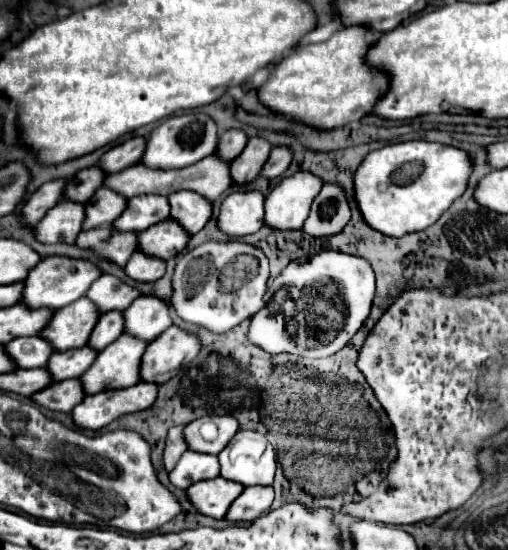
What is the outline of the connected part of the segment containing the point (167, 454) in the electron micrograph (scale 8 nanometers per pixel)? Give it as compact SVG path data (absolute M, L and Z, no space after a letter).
M182 425L180 427L172 427L168 431L168 437L166 437L166 447L164 447L164 469L166 471L172 471L176 467L176 461L182 457L182 453L186 451L186 445L184 445L184 439L180 437L180 429L184 429Z

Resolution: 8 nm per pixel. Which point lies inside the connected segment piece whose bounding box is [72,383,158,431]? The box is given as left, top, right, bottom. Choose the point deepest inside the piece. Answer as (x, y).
(96, 411)

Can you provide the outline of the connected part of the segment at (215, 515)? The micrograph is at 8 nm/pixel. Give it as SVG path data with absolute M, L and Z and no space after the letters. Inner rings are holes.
M216 477L216 479L194 483L186 491L186 497L196 507L198 513L212 517L212 519L222 519L226 515L228 507L232 505L232 501L242 491L244 491L244 487L236 485L234 481L224 481L222 477Z

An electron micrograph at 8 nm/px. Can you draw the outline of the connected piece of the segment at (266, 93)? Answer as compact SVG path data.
M344 27L322 43L294 49L274 65L268 81L256 87L258 101L274 115L286 115L318 131L344 127L366 117L374 103L386 93L386 75L372 71L364 63L364 55L370 47L366 33L368 29L364 27Z

